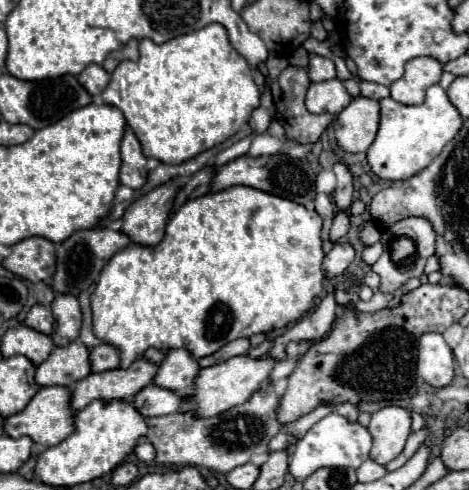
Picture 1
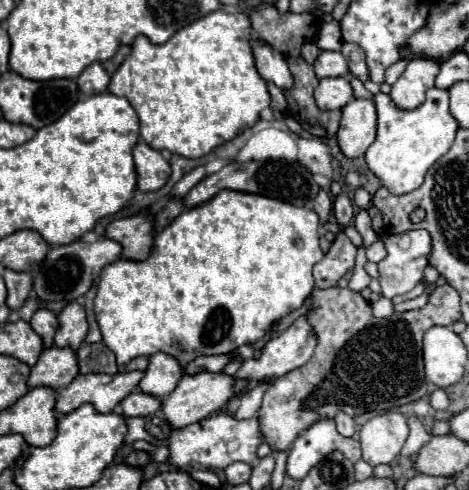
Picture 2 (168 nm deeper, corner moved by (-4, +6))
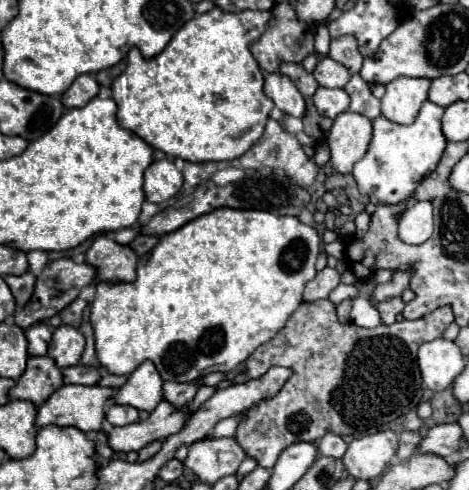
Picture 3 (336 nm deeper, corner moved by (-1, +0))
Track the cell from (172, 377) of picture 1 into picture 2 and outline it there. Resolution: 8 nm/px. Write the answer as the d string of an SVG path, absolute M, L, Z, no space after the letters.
M152 354L138 388L154 398L166 398L176 388L180 378L182 366L176 362L176 358L168 358L168 354Z

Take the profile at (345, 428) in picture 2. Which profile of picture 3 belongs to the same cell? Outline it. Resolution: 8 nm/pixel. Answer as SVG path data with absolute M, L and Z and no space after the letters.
M327 432L319 442L317 442L319 454L323 456L333 456L333 458L341 458L347 450L347 444L341 436L337 436L335 432Z

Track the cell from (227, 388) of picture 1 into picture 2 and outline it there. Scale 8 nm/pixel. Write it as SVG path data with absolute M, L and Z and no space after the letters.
M200 372L196 376L182 376L178 386L174 388L174 392L170 392L164 400L162 400L162 416L168 422L170 428L184 428L190 426L194 422L204 420L206 416L218 412L220 408L226 406L226 402L232 398L232 394L240 394L244 388L244 382L236 382L232 376L226 374L208 374L208 372Z

